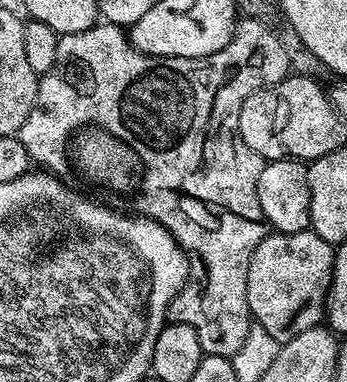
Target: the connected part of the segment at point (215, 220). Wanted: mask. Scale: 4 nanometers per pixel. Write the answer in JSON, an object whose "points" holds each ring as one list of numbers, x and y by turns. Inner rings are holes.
{"points":[[242,18,237,28,233,30,231,41,223,45,219,53,211,53,202,59,145,55,127,41,126,32,120,26,101,21,83,33,71,33,58,38,54,64,38,78,33,108,31,113,27,113,27,121,23,121,19,132,23,149,27,149,30,160,38,168,44,169,50,175,56,175,66,185,76,184,78,175,82,183,80,186,86,192,96,196,100,202,122,213,132,213,137,217,153,219,171,232,173,239,185,250,185,256,189,258,191,278,187,280,180,293,169,302,167,319,170,323,191,325,191,329,199,333,199,345,205,355,232,357,235,353,239,353,239,349,243,349,243,341,247,339,251,326,245,274,249,268,249,258,261,240,269,234,269,226,263,217,258,197,258,181,265,160,243,141,239,131,239,115,242,113,243,103,251,93,261,90,262,87,270,87,272,83,278,83,286,78,290,71,287,53,279,37,268,25,260,23,258,19]]}

